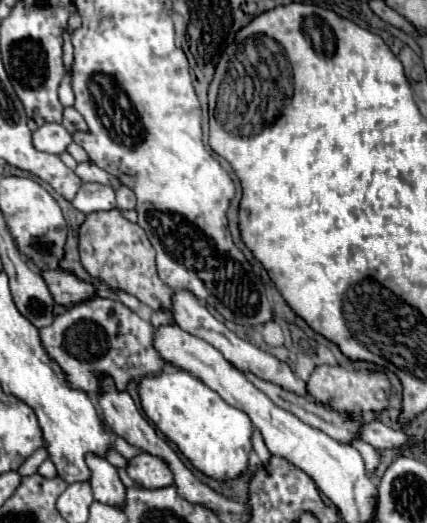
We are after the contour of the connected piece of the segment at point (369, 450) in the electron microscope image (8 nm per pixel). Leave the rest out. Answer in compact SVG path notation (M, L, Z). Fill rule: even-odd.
M354 440L350 445L361 453L367 473L374 473L379 464L377 451L371 445L361 440Z

